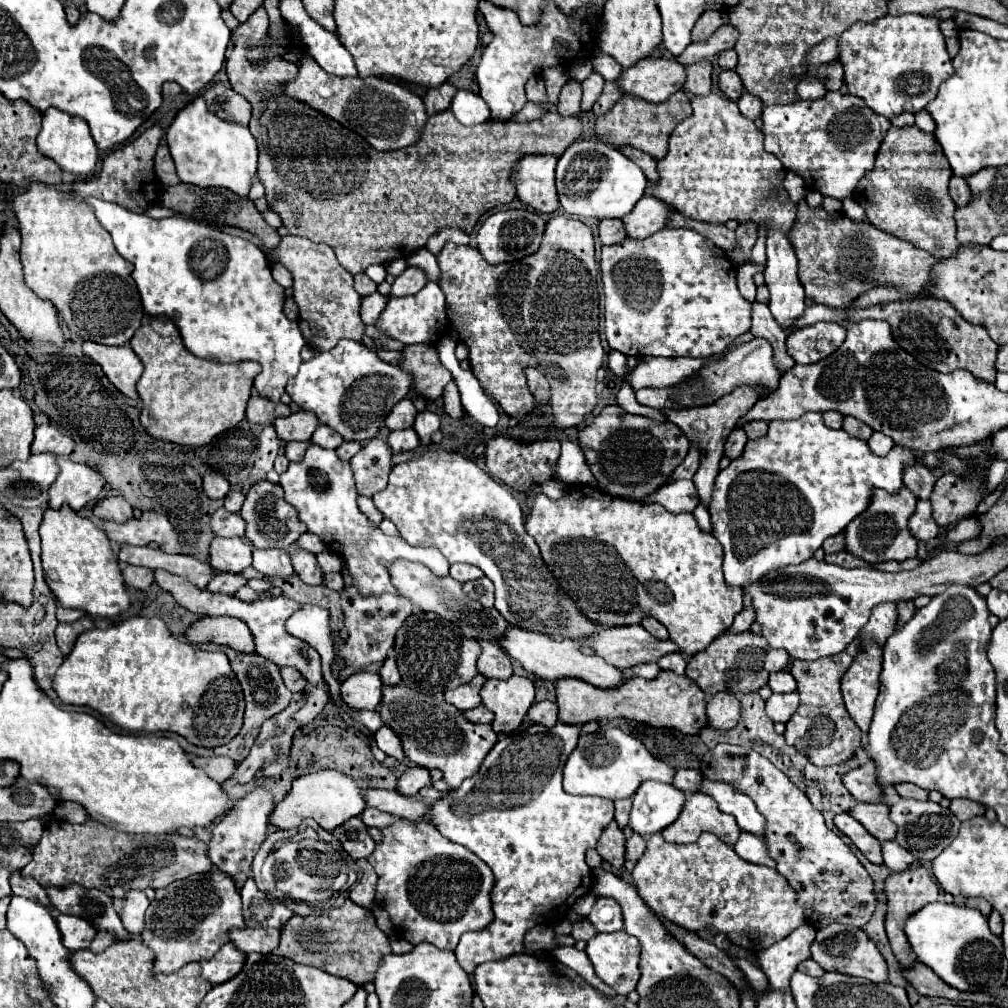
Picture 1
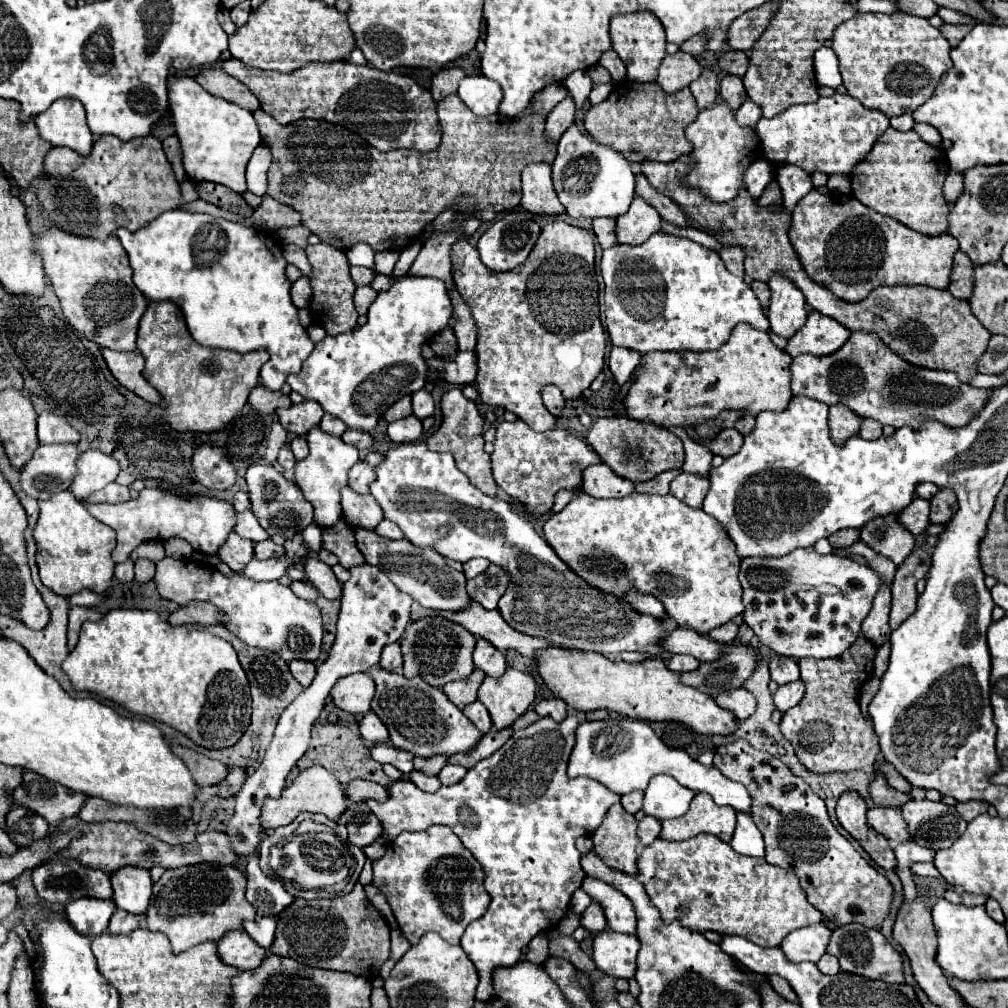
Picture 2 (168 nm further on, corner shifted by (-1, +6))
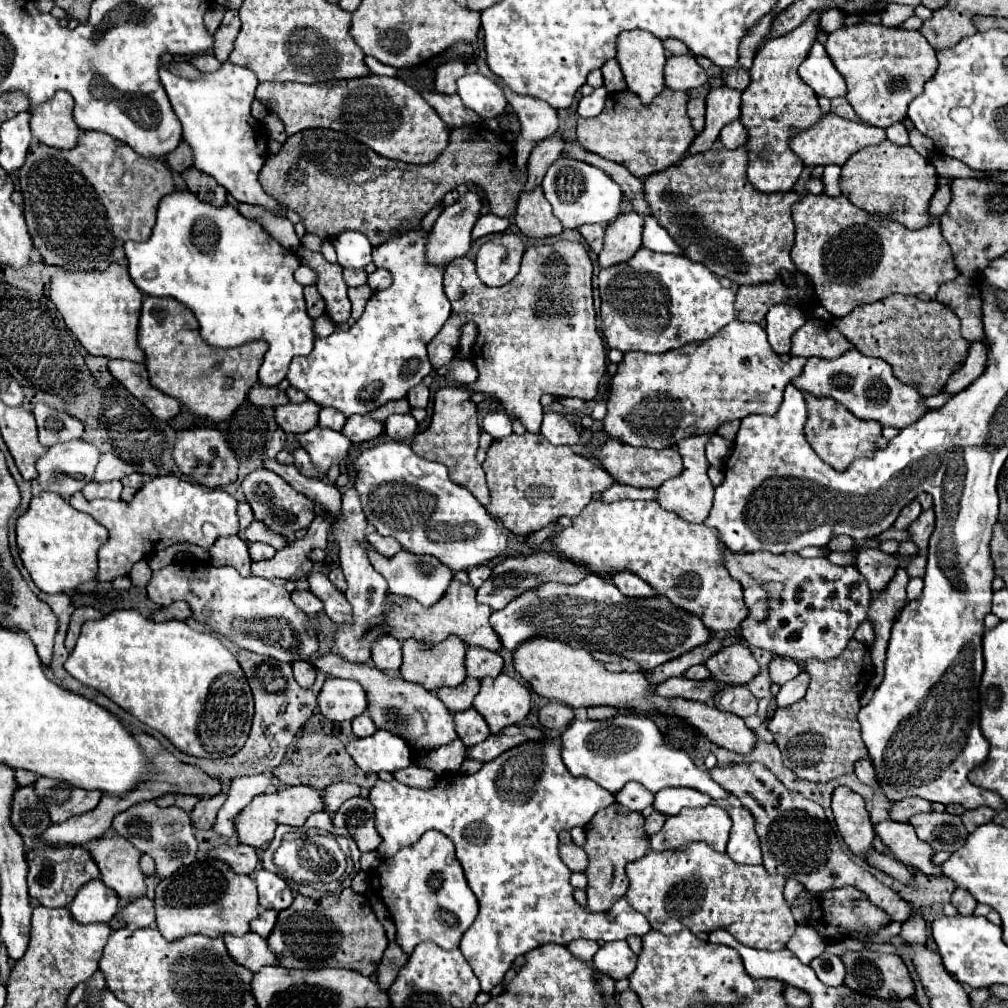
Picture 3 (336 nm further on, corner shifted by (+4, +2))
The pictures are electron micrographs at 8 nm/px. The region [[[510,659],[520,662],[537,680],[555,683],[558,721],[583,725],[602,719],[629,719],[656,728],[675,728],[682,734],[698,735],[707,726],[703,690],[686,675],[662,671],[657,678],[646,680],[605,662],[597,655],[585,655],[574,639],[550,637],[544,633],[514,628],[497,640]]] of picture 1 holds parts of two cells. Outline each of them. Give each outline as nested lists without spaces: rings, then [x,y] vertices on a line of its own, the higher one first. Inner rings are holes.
[[[516,627],[508,630],[507,635],[499,638],[497,643],[504,652],[507,652],[510,659],[520,662],[527,672],[535,675],[537,680],[542,679],[545,683],[548,681],[556,683],[556,680],[562,680],[562,678],[578,678],[600,690],[614,690],[619,689],[619,686],[628,681],[629,672],[611,666],[597,655],[586,656],[574,639],[550,637],[544,633]]]
[[[662,671],[653,680],[629,674],[628,681],[614,690],[600,690],[578,678],[562,678],[556,680],[555,690],[558,721],[565,724],[583,725],[602,719],[624,718],[656,728],[675,728],[684,735],[698,735],[700,729],[708,725],[706,694],[691,678],[672,671]]]

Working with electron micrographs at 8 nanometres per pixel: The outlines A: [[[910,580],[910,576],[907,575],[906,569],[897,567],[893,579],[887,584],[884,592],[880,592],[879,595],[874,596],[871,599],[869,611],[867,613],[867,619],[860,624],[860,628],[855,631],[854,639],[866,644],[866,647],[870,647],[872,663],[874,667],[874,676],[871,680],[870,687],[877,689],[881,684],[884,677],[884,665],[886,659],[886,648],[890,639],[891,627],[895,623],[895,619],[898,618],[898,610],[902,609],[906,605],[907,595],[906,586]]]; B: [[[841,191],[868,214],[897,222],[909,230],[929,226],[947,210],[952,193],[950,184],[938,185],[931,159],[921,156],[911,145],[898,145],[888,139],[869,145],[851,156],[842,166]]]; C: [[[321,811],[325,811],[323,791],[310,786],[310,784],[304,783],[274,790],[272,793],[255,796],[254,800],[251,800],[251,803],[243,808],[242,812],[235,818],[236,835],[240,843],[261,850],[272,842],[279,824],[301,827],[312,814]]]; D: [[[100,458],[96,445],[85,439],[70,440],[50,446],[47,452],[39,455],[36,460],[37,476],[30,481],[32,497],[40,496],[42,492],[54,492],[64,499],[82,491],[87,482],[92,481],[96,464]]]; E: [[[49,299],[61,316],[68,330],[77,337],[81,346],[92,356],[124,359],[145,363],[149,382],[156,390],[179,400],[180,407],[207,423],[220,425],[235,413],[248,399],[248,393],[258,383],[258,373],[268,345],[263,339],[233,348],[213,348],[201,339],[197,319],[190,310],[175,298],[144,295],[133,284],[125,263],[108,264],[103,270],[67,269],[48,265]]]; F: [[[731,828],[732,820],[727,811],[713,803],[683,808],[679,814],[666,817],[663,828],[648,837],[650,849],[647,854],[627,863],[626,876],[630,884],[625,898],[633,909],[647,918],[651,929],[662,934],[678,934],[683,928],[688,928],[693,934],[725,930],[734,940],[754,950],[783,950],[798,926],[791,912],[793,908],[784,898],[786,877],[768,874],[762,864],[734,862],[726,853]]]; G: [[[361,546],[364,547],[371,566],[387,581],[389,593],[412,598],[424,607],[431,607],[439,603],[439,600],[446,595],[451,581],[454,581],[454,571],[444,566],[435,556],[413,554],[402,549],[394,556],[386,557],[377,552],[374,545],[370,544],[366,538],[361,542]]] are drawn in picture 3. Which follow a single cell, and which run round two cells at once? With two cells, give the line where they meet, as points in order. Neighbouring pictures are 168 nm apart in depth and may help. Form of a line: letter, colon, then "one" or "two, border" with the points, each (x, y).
A: two, border (867, 619), (872, 623), (875, 634), (870, 647)
B: two, border (938, 185), (928, 203), (928, 210), (934, 217)
C: one
D: one
E: two, border (145, 296), (141, 302), (136, 341), (136, 344), (144, 354), (144, 362)
F: two, border (650, 849), (672, 849), (688, 841), (702, 840), (717, 851), (725, 853)
G: one

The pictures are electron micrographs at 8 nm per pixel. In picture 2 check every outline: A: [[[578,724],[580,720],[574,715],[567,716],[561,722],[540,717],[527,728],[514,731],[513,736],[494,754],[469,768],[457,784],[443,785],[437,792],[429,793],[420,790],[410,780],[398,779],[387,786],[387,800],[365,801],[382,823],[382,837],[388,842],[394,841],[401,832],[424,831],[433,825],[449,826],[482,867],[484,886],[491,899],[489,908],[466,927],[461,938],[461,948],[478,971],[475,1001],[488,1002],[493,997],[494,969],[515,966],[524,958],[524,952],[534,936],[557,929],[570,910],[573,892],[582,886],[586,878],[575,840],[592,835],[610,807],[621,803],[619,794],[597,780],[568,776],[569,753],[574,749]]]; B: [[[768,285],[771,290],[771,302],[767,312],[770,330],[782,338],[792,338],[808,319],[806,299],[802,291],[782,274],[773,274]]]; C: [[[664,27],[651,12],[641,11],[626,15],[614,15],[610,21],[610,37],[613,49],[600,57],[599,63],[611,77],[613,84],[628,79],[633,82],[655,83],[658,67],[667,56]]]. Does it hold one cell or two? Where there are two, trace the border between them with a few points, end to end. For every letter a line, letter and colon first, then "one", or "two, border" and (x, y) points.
A: one
B: one
C: two, border (612, 49), (623, 62), (627, 78)

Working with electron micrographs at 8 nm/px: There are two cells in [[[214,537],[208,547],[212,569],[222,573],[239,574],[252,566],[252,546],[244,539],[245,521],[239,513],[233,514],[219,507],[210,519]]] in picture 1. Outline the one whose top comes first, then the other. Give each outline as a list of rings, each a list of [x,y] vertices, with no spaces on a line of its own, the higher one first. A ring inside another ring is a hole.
[[[219,507],[213,512],[210,519],[211,531],[214,537],[244,537],[245,521],[239,513],[233,514],[225,510],[225,507]]]
[[[212,537],[208,547],[212,569],[239,574],[252,566],[252,546],[244,537]]]

